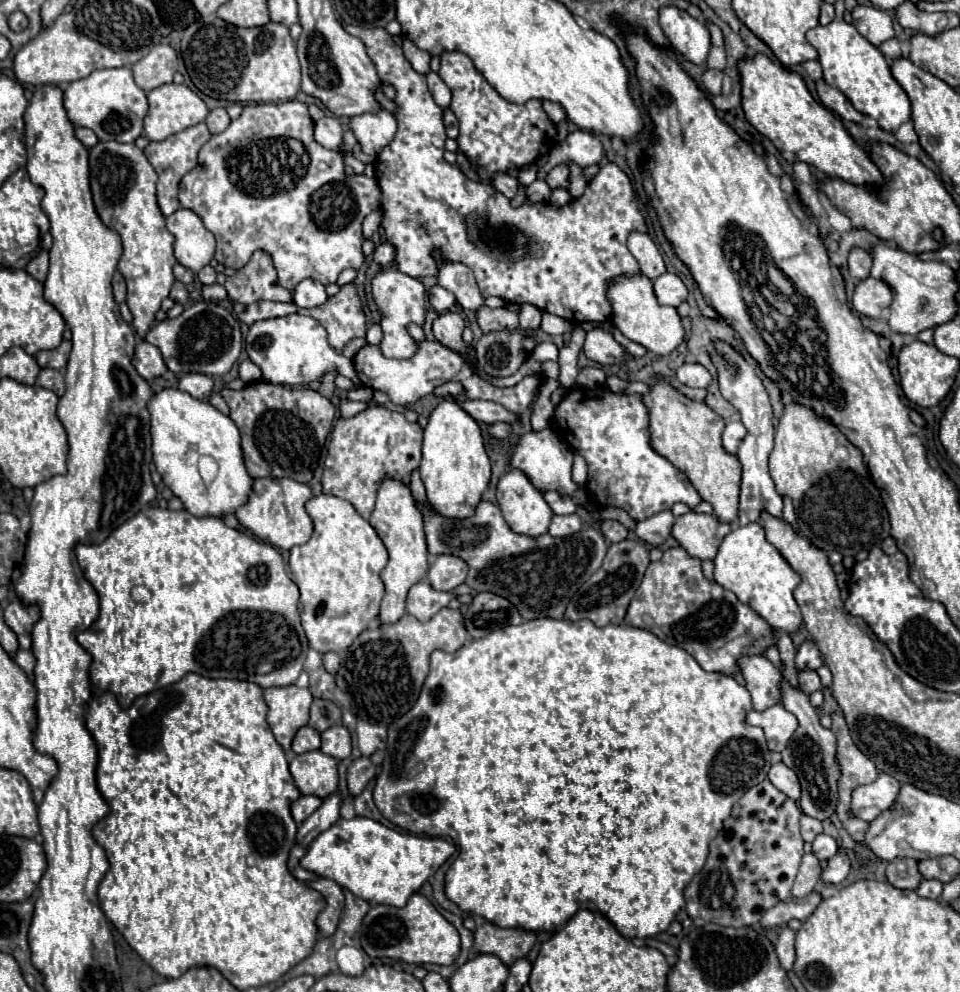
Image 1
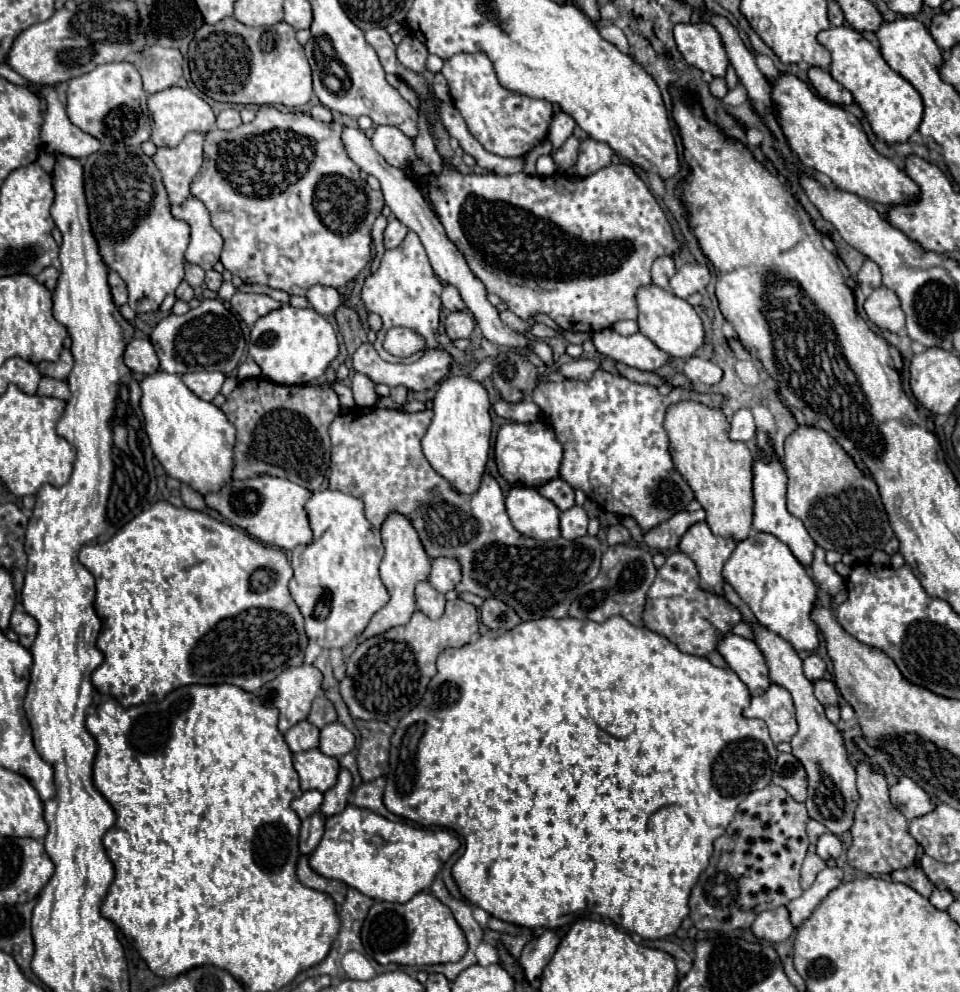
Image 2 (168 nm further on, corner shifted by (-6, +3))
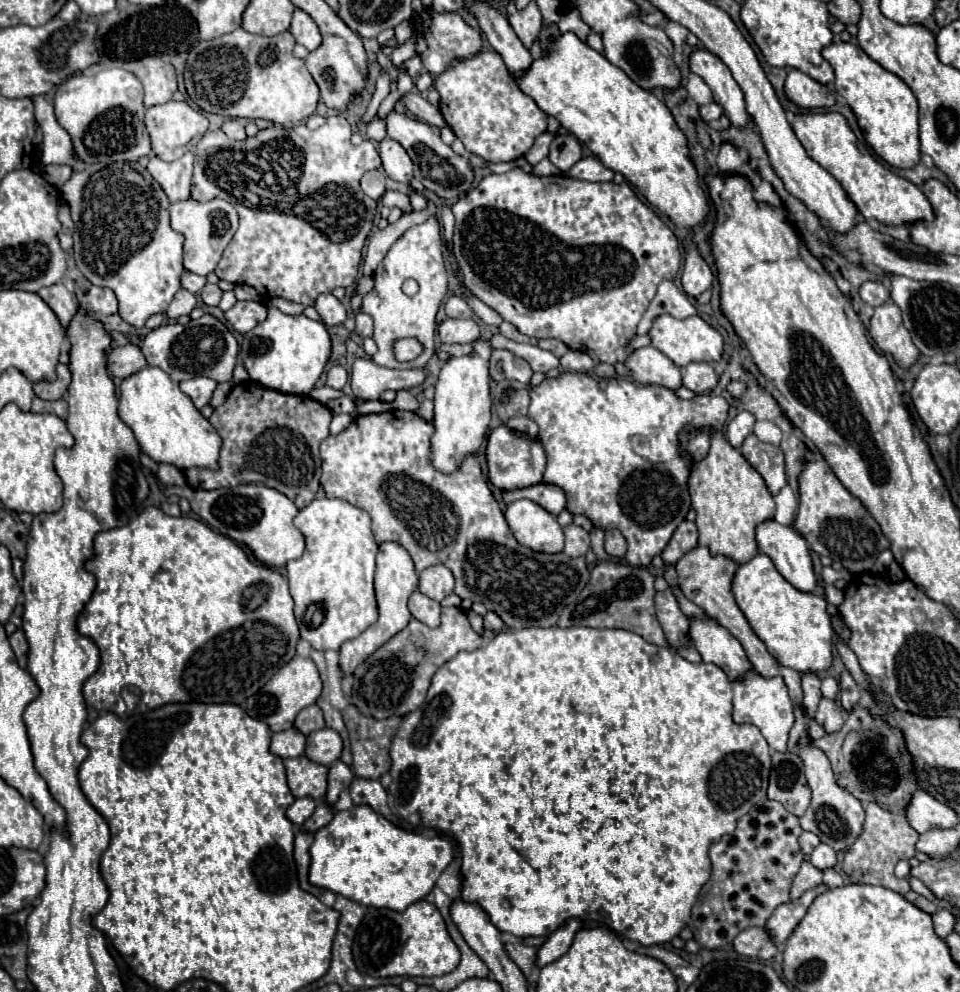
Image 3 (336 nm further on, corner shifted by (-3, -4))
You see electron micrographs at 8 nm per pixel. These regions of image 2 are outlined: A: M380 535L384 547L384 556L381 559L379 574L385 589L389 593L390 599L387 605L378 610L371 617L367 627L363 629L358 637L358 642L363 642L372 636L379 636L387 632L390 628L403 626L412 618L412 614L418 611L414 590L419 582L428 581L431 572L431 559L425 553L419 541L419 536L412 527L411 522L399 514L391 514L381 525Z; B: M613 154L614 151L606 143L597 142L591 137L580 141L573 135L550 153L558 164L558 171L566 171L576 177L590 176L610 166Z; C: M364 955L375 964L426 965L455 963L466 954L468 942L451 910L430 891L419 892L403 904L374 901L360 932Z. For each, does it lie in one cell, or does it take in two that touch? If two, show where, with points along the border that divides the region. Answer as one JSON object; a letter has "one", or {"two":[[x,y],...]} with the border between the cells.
{"A":"one","B":{"two":[[580,141],[577,148],[577,157],[566,171]]},"C":"one"}

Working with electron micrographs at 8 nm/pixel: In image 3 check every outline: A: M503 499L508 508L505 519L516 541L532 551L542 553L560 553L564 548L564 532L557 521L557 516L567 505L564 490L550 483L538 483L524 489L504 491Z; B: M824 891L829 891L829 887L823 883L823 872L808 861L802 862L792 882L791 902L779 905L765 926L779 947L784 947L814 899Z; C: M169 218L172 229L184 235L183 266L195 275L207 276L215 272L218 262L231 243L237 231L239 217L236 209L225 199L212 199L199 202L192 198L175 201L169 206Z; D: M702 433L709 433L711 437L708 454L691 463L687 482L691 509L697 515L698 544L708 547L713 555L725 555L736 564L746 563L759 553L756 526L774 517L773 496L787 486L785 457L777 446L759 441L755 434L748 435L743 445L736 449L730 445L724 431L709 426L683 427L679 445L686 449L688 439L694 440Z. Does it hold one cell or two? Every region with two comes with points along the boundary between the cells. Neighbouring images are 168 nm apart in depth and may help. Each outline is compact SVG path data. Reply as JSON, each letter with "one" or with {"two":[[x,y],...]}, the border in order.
{"A":{"two":[[508,504],[516,499],[529,498],[556,516]]},"B":{"two":[[822,883],[808,888],[800,896],[791,900]]},"C":"one","D":{"two":[[739,449],[745,460],[761,476],[772,496]]}}

